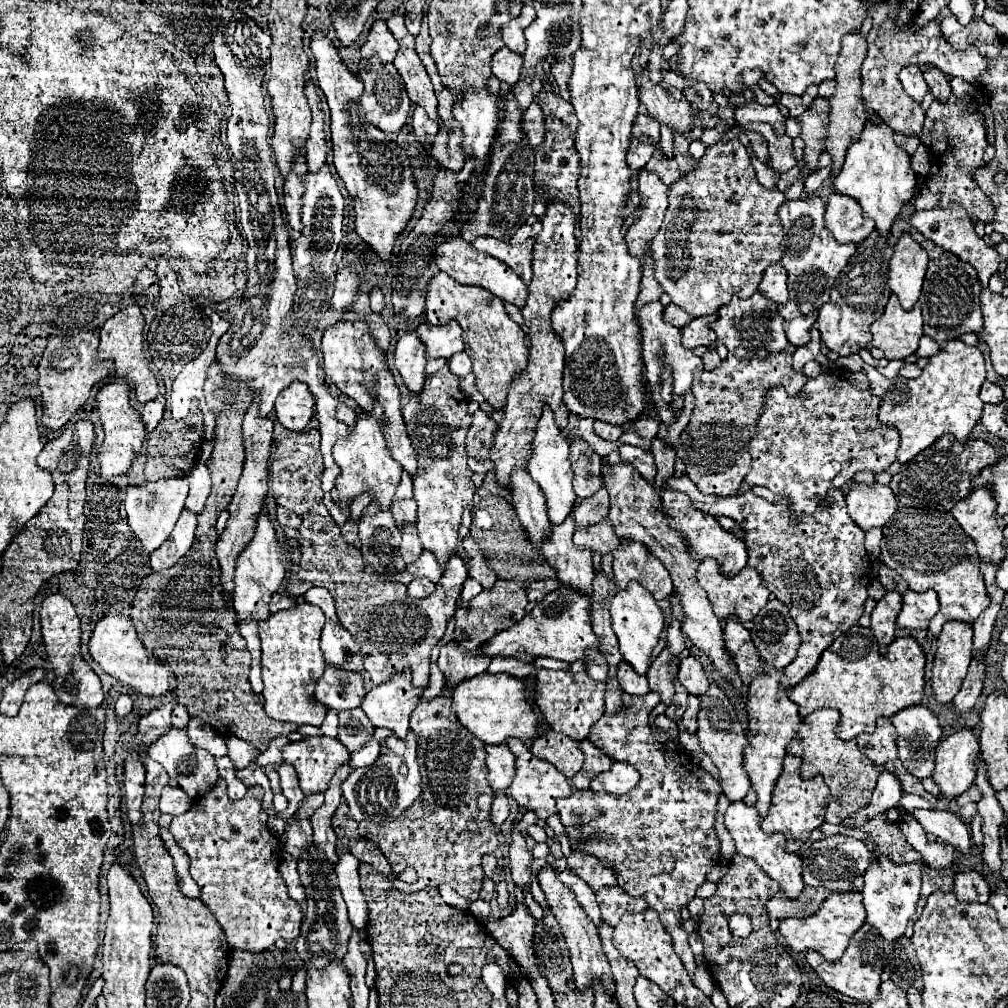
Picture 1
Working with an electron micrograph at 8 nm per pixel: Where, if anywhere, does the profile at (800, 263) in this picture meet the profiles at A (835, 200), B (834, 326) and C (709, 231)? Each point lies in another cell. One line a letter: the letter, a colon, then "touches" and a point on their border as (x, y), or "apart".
A: touches (830, 231)
B: touches (836, 280)
C: touches (782, 229)

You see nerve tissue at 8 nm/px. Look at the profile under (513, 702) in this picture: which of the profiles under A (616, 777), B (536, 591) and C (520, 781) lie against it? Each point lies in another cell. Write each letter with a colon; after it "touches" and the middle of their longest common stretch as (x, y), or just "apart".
A: apart
B: apart
C: touches (517, 739)

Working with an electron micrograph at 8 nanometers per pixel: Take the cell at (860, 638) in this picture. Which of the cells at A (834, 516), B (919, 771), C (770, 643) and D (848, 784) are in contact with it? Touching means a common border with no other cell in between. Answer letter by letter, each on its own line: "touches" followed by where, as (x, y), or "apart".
A: touches (821, 656)
B: touches (907, 707)
C: apart
D: touches (837, 722)

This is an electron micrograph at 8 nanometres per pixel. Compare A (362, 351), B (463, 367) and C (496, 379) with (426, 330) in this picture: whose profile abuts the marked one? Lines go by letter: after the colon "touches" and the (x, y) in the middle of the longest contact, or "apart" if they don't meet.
A: apart
B: touches (455, 353)
C: touches (446, 323)

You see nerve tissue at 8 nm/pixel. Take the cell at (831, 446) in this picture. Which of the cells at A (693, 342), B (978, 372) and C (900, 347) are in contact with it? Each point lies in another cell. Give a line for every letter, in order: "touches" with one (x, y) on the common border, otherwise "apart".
A: apart
B: touches (878, 411)
C: apart

